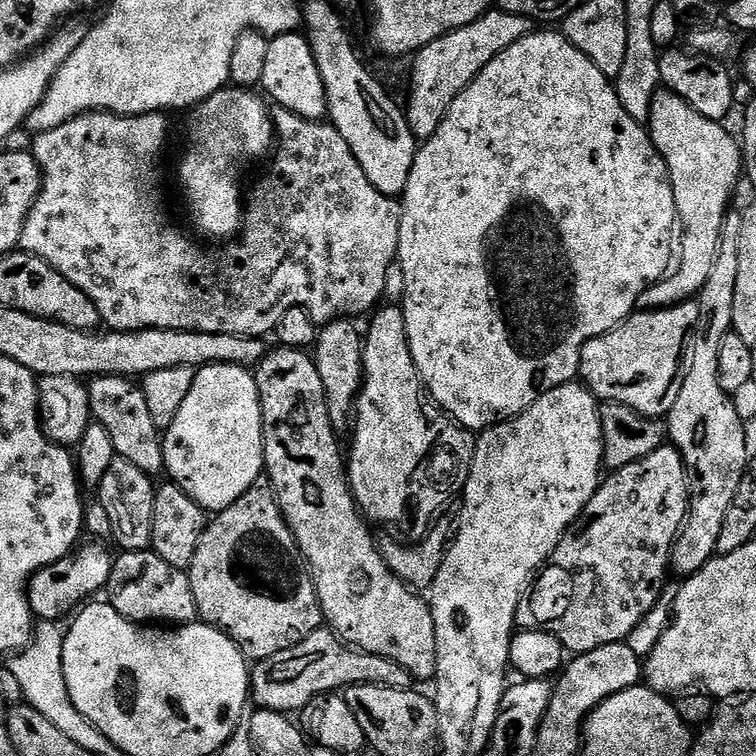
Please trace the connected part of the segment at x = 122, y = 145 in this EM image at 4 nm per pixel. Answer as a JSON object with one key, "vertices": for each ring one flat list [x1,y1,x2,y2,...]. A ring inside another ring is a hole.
{"vertices":[[279,106,271,109,272,126,274,129,274,144,276,161,272,164,272,169,257,182,252,188,252,193,247,193,246,203,242,208,242,223,238,233,238,238,229,239,227,242,216,242,213,248,207,248,204,244,199,244,196,240,191,240,186,233,180,228,175,228,168,221,168,216,164,213,164,200,160,197,160,159,164,156,164,147,168,144,168,116,162,112,151,112,150,114,142,114,141,116,119,116,113,112,83,112,81,116,75,116,70,122,62,122,62,126,57,128,44,128,41,131,41,136,30,145,32,157,38,162,42,173,40,178,40,193,36,195,36,201,32,204,30,214,26,218,26,226,22,230,22,238,20,239,20,248,27,252,30,256,37,256,38,259,46,261,54,270,58,270,58,274,62,274,74,286,78,286,78,290,82,290,92,299,94,306,100,312,100,319,109,329,118,332,141,332,143,328,161,328,162,330,190,330,191,332,205,332,206,334,234,334,235,336,259,336,261,338,275,333,279,320,288,310,294,306,304,308,308,312,309,318,317,326,329,324,332,320,341,318,357,318,365,312,371,313,385,299,384,291,386,290,386,278,390,266,397,263,396,251,398,250,398,242,400,241,400,205,399,199,382,194,378,190,374,190,373,184,370,183,370,178,366,178,366,173,363,172,362,166,358,166,358,158,354,158,354,154,350,151,350,146,346,146,346,138,342,138,342,134,338,134,338,130,331,122,321,122,318,120,307,120,298,114,294,114,290,110]]}

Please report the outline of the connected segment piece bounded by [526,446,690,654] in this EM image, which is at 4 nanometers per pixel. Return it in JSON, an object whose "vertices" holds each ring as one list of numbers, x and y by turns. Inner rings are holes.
{"vertices":[[659,448,638,462,630,462,630,466,615,469,609,476,590,498,579,520,560,539,548,563,535,577,526,600,531,627,554,634,568,654,624,642,639,620,662,600,664,579,670,576,672,548,688,519,690,477,678,449]]}

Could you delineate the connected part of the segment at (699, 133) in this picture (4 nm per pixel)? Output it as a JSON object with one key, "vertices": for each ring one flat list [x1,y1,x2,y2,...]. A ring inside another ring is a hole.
{"vertices":[[667,90,656,93,646,127,668,167,678,224,682,232,684,228,684,237,678,240,676,276,669,275,653,284,640,295,636,303,639,311,653,312,693,299,702,290,706,278,710,278,710,270,714,270,716,255,720,252,724,220,730,215,728,203,740,180,742,184,744,154,741,141,737,137,735,140,724,129,725,125,721,121,702,118,694,106]]}

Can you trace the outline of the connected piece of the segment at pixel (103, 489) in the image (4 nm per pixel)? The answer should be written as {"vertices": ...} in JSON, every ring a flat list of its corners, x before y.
{"vertices":[[119,458,110,462,110,470,106,470,102,482,98,485,98,503,104,507,110,518,112,540,117,544,117,549,125,552,147,552,151,549,156,490,153,477,138,470,138,466]]}

